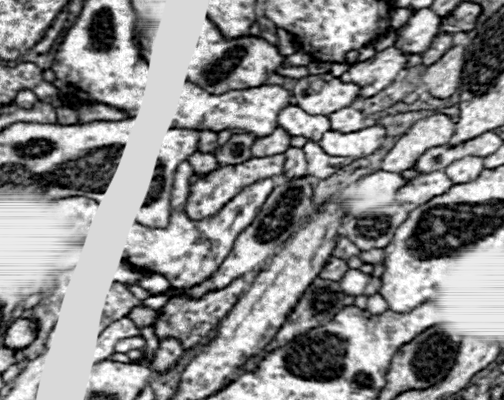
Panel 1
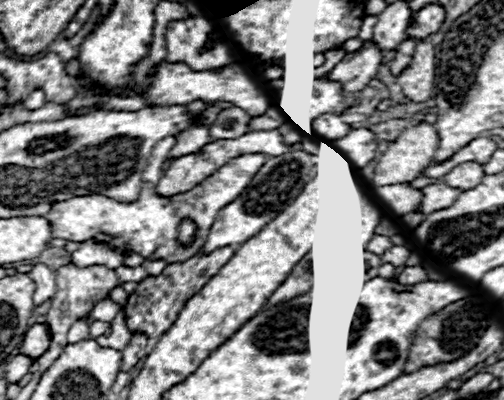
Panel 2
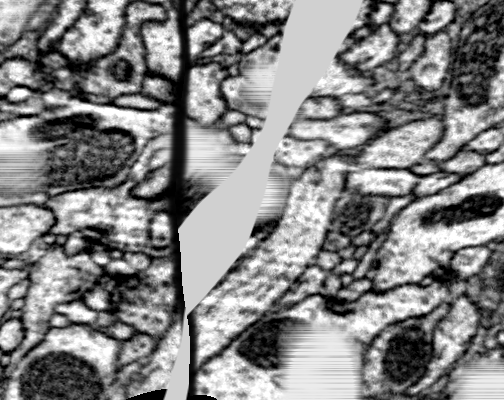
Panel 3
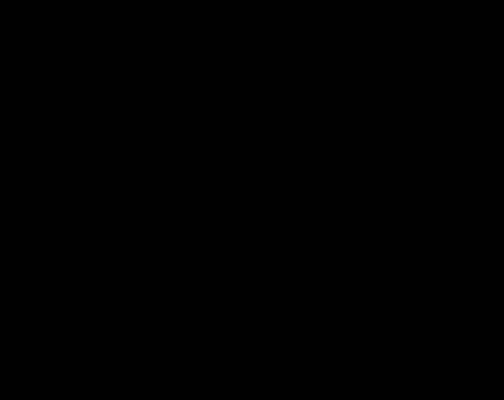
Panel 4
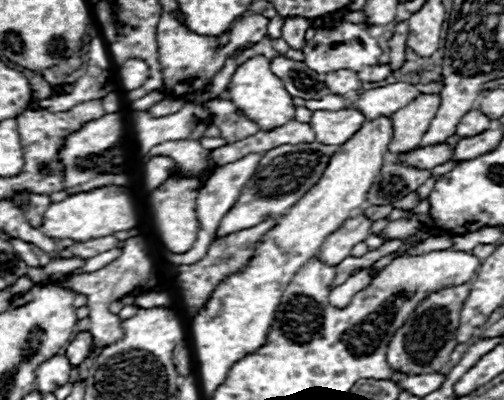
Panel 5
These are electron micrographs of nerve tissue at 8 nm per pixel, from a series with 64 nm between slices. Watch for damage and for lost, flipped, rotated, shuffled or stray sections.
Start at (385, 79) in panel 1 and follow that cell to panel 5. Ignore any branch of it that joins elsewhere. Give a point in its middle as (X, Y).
(383, 6)

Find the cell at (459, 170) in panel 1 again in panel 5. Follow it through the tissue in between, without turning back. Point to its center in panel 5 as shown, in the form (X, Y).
(474, 123)

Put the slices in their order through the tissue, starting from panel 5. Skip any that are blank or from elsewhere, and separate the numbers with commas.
5, 3, 2, 1

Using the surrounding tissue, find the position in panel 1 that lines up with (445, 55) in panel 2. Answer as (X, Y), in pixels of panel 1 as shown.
(478, 55)

